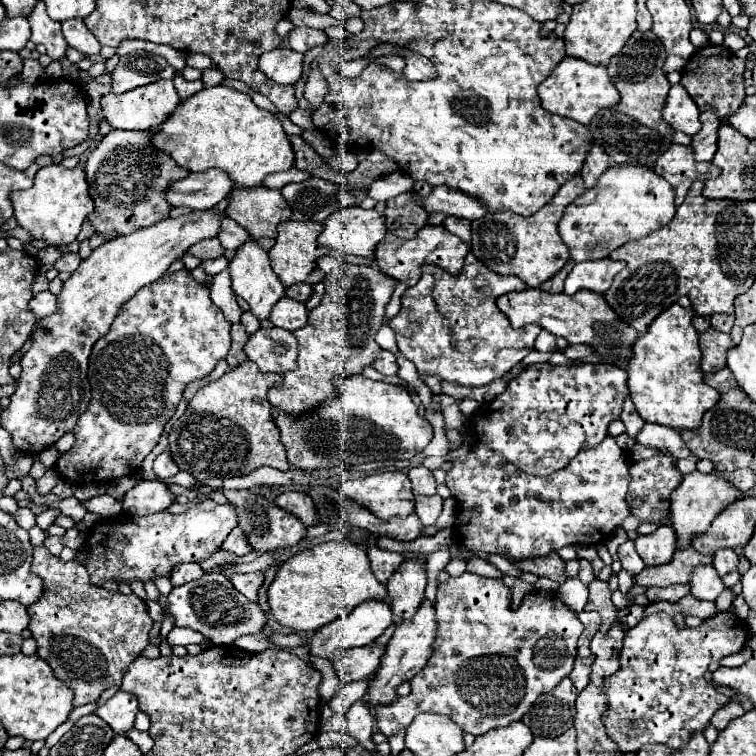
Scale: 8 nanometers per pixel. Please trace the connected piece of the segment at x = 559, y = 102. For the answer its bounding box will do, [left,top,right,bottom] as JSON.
[537,58,619,124]

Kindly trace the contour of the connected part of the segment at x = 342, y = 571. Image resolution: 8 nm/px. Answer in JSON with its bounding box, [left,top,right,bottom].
[269,540,387,632]

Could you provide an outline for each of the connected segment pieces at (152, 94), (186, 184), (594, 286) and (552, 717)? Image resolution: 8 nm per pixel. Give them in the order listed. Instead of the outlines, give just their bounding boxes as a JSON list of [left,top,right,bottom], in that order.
[[101,80,179,130],[167,168,233,210],[563,258,625,295],[523,678,575,738]]

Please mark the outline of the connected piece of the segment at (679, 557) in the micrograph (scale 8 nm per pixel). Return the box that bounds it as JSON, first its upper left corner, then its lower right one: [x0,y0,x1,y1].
[635,548,711,586]

